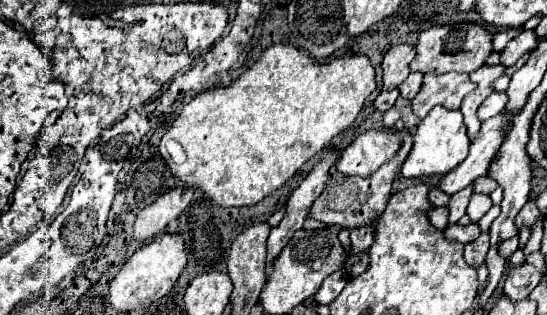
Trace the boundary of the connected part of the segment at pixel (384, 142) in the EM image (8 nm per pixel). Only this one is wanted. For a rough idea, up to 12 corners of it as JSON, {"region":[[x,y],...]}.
{"region":[[392,129],[366,131],[336,167],[368,177],[388,163],[402,141]]}

